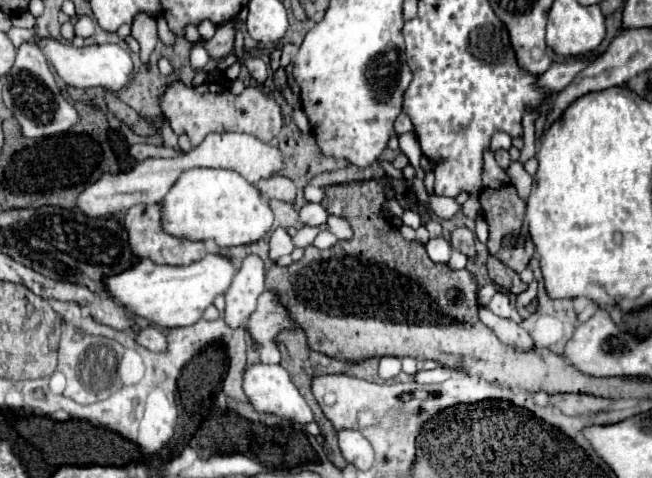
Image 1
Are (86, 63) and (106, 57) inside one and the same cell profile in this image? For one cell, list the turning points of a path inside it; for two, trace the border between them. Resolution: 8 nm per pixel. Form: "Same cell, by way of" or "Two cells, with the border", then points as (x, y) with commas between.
Same cell, by way of (96, 61)

